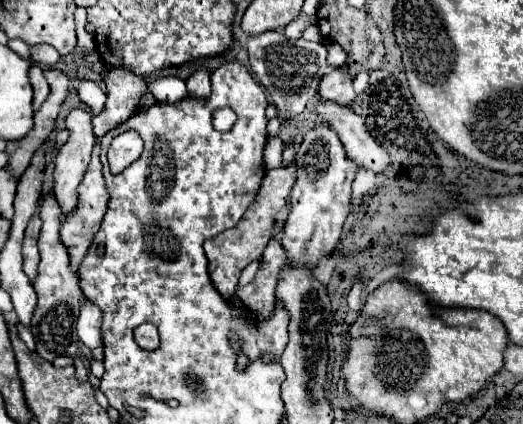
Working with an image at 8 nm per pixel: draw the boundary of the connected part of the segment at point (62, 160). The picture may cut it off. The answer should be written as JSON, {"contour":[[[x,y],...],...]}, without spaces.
{"contour":[[[86,106],[72,108],[66,118],[66,128],[68,128],[70,136],[68,136],[68,142],[58,150],[58,164],[54,170],[54,194],[56,194],[58,204],[62,206],[64,214],[68,214],[76,206],[76,200],[78,200],[76,188],[82,182],[82,174],[86,172],[86,166],[90,162],[90,154],[92,154],[92,148],[96,142],[96,136],[92,130],[92,112],[88,112]]]}

